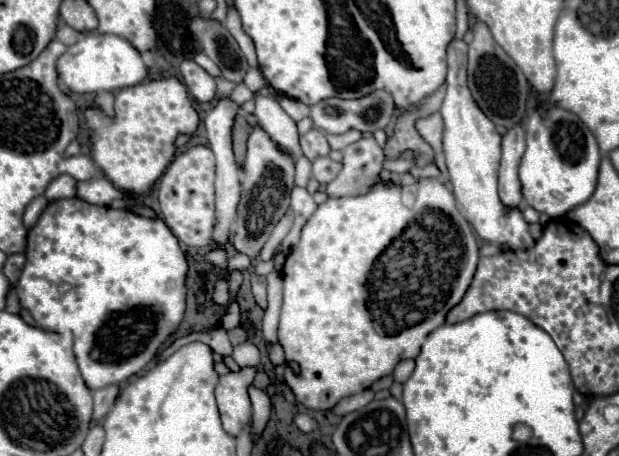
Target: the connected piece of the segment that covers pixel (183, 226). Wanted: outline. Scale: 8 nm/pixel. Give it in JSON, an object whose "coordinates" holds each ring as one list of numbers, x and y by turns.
{"coordinates":[[198,145,178,155,160,177,158,201,162,219,170,231,188,247,210,247,212,227,216,227,214,213,214,155,208,147]]}

